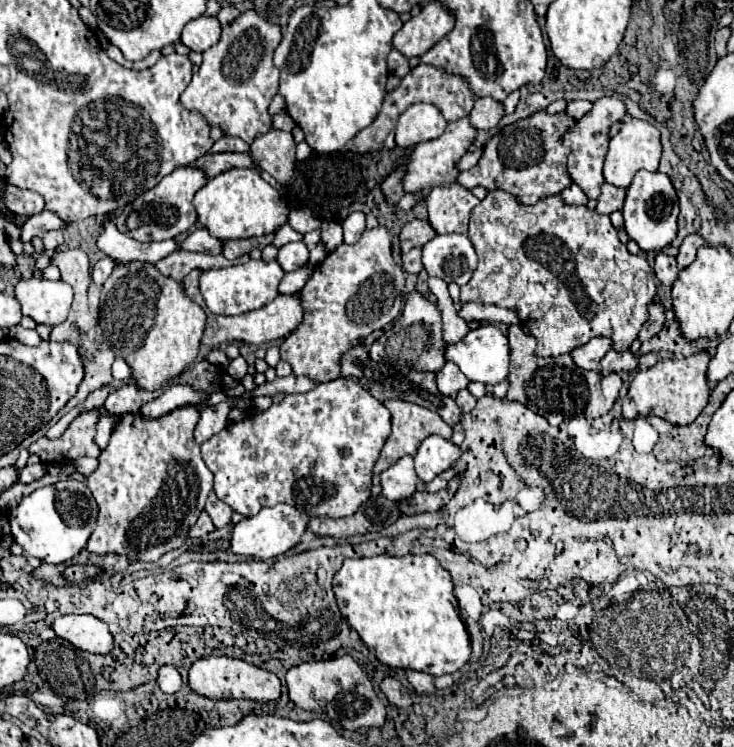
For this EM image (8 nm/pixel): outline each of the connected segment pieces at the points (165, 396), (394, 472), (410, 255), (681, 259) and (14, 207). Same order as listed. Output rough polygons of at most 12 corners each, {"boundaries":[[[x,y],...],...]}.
{"boundaries":[[[171,386],[147,402],[141,416],[165,416],[187,402],[203,402],[209,394],[191,386]],[[413,458],[381,472],[381,494],[401,502],[417,490]],[[413,248],[401,256],[403,270],[419,274],[421,248]],[[699,234],[687,236],[677,254],[677,268],[687,268],[703,246]],[[15,186],[5,190],[5,206],[19,216],[45,210],[39,194]]]}

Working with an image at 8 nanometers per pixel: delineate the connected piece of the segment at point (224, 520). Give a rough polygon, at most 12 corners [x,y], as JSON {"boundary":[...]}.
{"boundary":[[209,494],[205,510],[215,528],[231,522],[231,508]]}

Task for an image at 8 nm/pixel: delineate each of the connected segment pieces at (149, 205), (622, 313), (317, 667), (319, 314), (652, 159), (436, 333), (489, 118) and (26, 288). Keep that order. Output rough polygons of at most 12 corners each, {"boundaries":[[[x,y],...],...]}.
{"boundaries":[[[179,166],[127,204],[115,226],[137,242],[167,240],[197,222],[207,182]],[[501,190],[473,208],[461,302],[537,356],[629,348],[655,272],[609,216]],[[351,656],[293,666],[289,700],[347,730],[385,724]],[[385,226],[315,266],[303,321],[281,342],[295,376],[341,356],[401,314],[405,276]],[[629,118],[611,138],[603,176],[629,188],[639,170],[655,172],[659,130]],[[421,294],[371,344],[369,358],[437,374],[441,312]],[[479,98],[469,114],[477,130],[491,130],[503,116],[501,102]],[[19,280],[15,298],[37,324],[61,324],[73,290],[65,282]]]}

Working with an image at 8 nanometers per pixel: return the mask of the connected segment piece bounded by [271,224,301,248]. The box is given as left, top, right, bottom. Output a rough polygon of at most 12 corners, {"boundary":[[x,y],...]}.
{"boundary":[[285,224],[273,238],[273,246],[301,240],[301,234]]}

